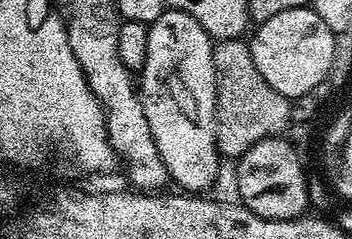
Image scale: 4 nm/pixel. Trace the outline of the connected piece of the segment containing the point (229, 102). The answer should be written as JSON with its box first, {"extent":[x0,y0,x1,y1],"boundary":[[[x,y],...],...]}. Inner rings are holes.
{"extent":[212,38,291,160],"boundary":[[[223,38],[214,42],[212,52],[212,68],[216,72],[216,92],[214,93],[214,135],[218,145],[218,153],[223,159],[237,160],[242,157],[252,144],[265,138],[276,138],[285,135],[286,125],[291,125],[291,99],[285,98],[264,76],[260,76],[260,68],[252,60],[249,41],[242,38]]]}

